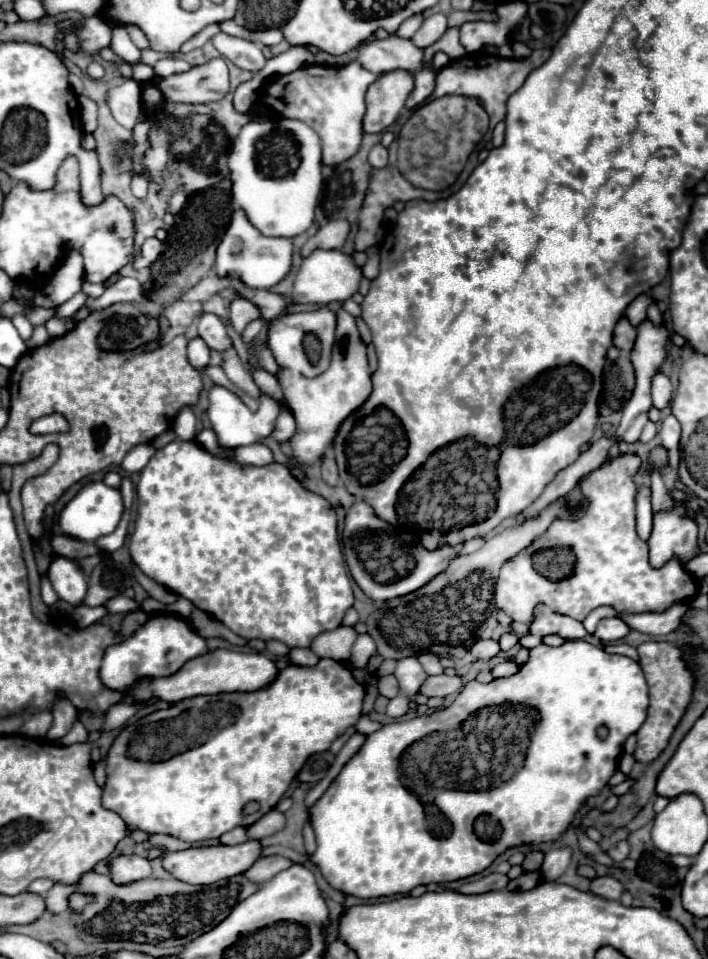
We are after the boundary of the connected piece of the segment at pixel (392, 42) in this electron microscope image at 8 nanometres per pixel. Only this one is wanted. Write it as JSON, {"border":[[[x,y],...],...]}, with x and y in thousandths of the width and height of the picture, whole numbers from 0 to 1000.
{"border":[[[547,38],[541,42],[513,44],[504,50],[504,65],[532,79],[552,73],[589,75],[597,71],[597,52],[575,40]]]}

